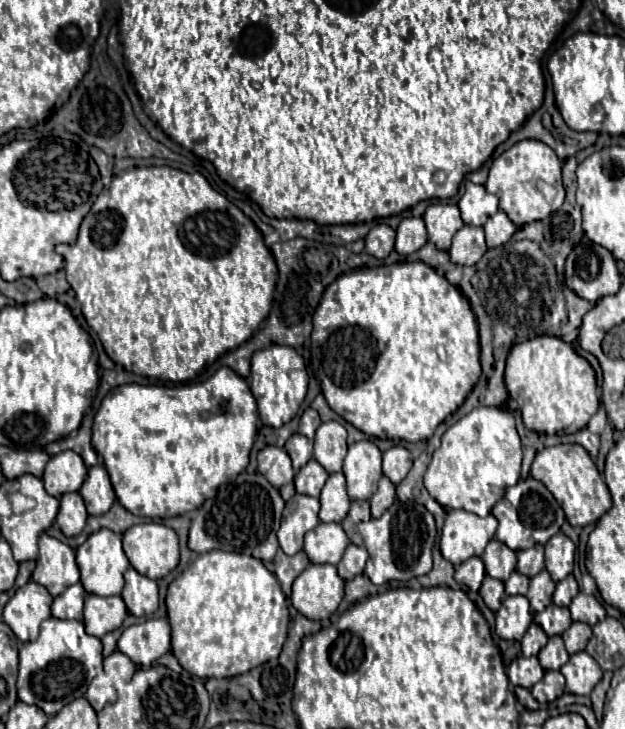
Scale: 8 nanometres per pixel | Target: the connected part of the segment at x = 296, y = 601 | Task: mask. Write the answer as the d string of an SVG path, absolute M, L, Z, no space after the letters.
M308 565L294 581L290 601L306 619L328 619L344 597L344 581L334 565Z

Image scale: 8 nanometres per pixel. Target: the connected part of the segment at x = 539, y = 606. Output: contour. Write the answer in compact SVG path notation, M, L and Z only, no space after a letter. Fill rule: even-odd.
M544 569L536 577L530 579L530 591L528 591L528 601L532 611L542 611L552 603L552 593L554 593L556 583L552 581L550 573Z

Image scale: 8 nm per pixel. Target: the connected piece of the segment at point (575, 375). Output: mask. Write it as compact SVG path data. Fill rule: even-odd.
M540 335L514 345L506 359L504 381L510 397L518 403L526 429L536 433L576 433L588 425L600 407L594 369L558 337Z

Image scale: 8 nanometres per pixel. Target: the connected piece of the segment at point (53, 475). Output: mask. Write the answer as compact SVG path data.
M62 451L48 461L42 481L46 491L52 497L60 499L64 493L78 491L82 481L86 479L86 473L88 469L80 455L76 455L74 451Z

